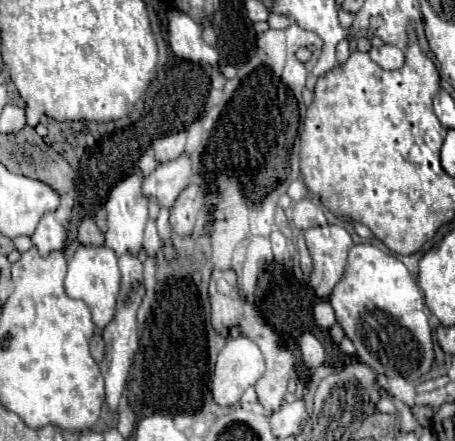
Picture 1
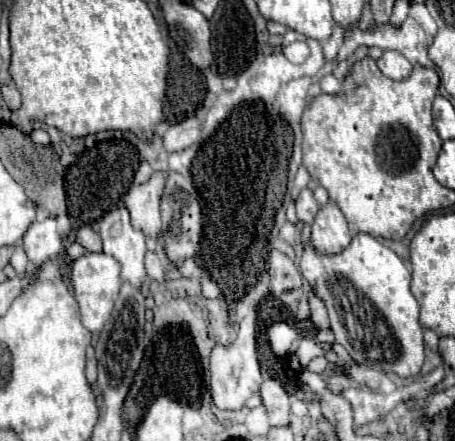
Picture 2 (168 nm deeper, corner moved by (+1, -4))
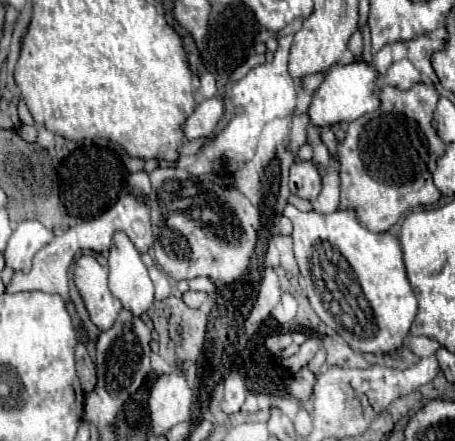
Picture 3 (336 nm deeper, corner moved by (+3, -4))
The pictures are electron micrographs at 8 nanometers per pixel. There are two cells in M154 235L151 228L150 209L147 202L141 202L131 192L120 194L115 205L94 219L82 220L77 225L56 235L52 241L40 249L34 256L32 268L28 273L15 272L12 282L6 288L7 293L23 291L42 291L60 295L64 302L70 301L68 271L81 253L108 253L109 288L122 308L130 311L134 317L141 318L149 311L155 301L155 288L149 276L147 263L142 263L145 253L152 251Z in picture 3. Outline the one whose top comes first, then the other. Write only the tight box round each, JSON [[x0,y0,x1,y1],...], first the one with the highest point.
[[6,191,155,302],[106,232,155,318]]

